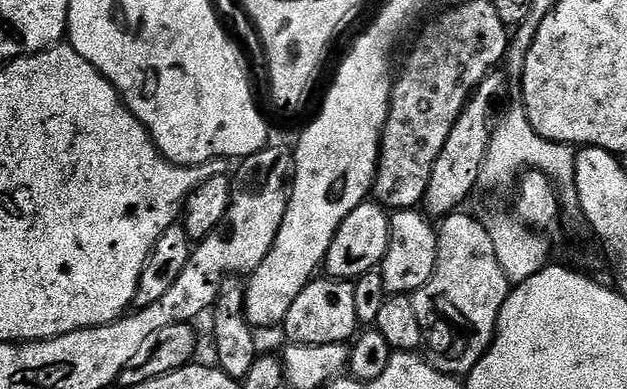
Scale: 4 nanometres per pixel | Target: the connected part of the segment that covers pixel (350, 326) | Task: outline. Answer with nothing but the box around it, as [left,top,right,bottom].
[284,275,359,345]

